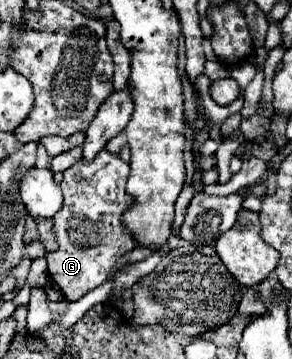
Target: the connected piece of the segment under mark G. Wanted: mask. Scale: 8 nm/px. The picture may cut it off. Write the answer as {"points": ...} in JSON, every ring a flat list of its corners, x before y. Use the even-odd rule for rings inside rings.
{"points":[[103,148,91,162,79,160,63,172,63,206,53,216,53,234,59,248,47,252,45,258,51,282,57,284,63,298,69,302,101,286,111,276,115,262,137,248,135,236,131,236,123,222,123,214,133,204,133,196,125,190,129,170,125,160]]}

